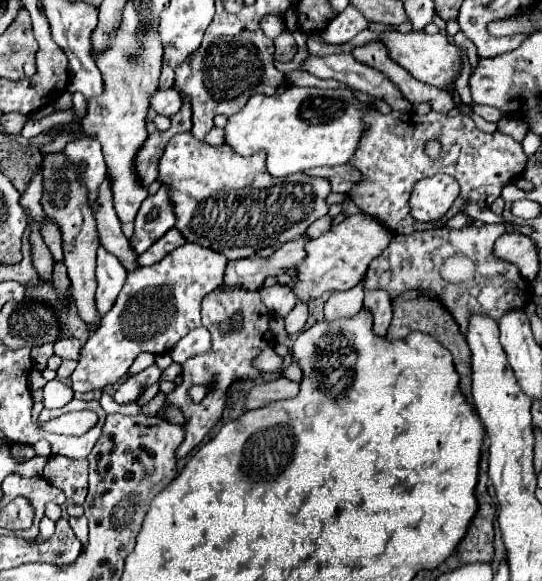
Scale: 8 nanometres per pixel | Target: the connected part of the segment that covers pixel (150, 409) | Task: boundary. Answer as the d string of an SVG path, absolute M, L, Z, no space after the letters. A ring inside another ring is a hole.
M159 391L159 393L148 403L141 406L142 414L148 416L154 416L158 410L164 405L166 394Z

